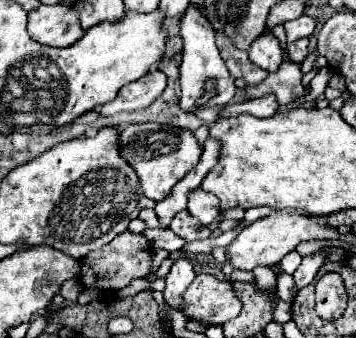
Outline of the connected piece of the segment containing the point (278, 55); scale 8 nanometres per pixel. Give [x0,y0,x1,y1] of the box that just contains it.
[249,34,283,72]

